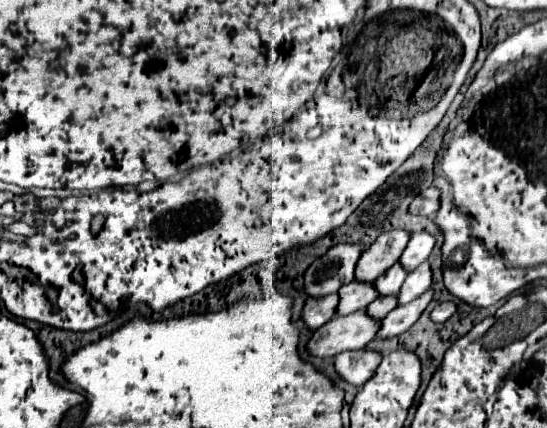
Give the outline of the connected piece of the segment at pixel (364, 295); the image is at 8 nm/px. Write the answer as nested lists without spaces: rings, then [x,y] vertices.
[[[354,280],[352,284],[346,284],[344,288],[340,288],[338,296],[340,296],[340,304],[338,304],[338,312],[336,314],[344,316],[344,314],[352,314],[356,310],[364,310],[380,294],[376,292],[374,284]]]

